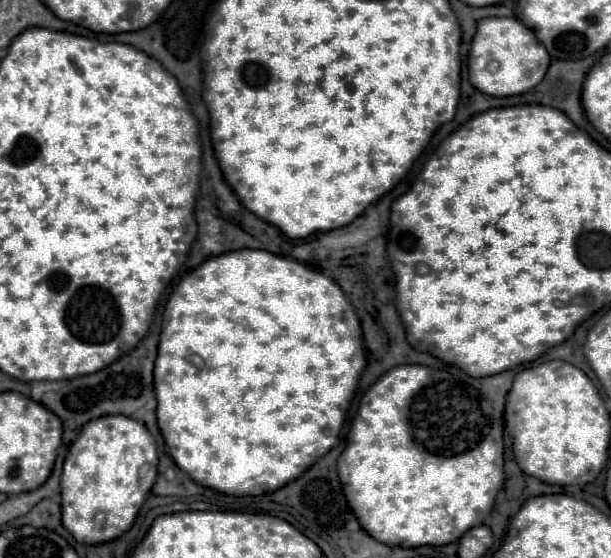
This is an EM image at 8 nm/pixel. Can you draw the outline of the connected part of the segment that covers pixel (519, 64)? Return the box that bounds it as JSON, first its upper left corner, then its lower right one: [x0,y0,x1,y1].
[468,18,550,98]

